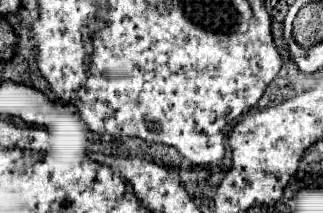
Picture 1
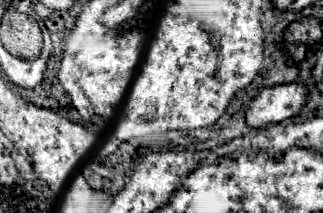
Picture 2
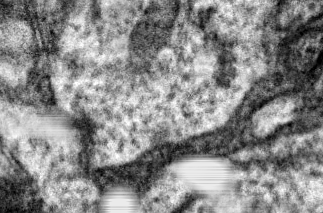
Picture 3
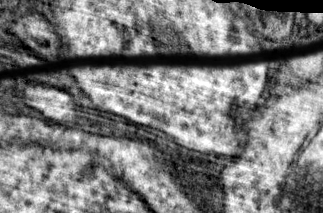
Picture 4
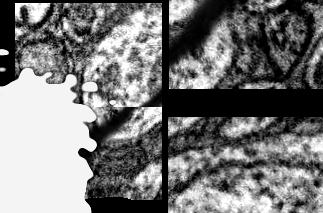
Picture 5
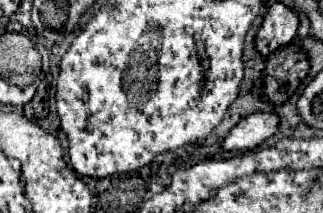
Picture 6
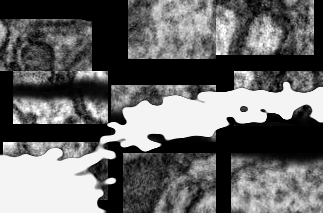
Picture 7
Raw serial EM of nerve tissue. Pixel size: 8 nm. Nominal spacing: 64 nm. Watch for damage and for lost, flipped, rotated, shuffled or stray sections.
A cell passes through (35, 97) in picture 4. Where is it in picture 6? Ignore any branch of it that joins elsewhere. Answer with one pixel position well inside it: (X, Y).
(258, 128)

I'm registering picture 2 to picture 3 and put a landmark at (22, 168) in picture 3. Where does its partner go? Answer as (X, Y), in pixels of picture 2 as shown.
(39, 176)

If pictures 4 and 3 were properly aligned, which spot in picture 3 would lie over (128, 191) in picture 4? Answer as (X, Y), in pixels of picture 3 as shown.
(191, 206)

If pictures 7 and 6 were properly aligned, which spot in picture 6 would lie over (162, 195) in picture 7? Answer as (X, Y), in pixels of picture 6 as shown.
(146, 209)

